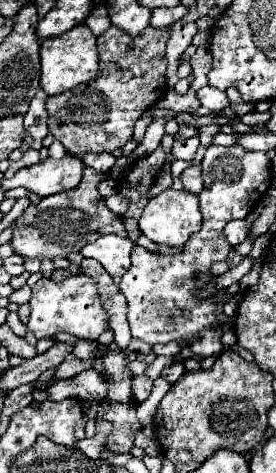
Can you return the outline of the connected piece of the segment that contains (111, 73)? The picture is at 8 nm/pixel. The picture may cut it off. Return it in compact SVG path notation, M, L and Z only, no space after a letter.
M110 27L98 37L100 73L86 85L78 85L62 95L52 95L46 101L48 129L64 145L70 155L112 153L132 137L132 127L138 117L154 107L166 91L166 41L170 29L146 27L140 35L130 37L120 27Z

